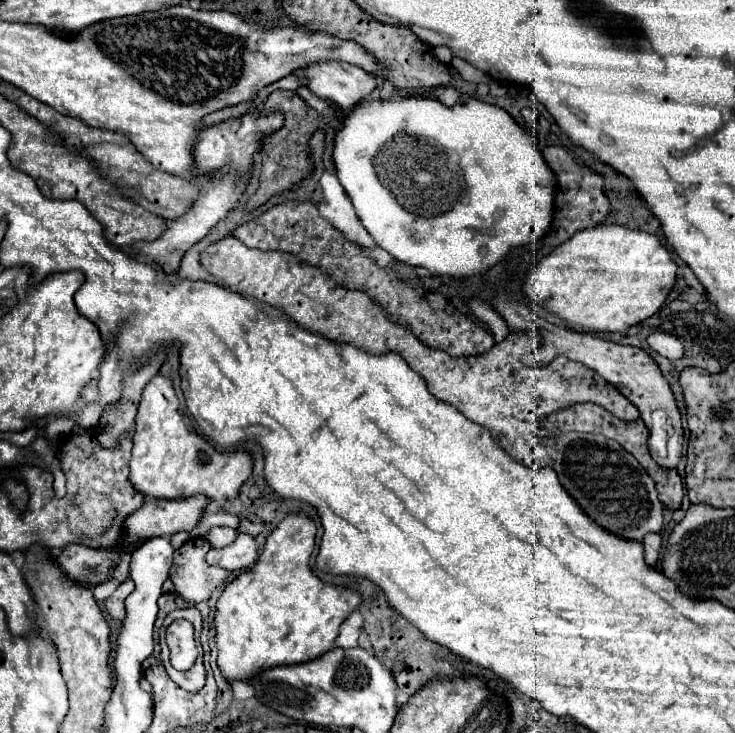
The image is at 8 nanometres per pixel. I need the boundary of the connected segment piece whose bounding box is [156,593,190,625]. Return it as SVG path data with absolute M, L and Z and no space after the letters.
M166 593L166 595L160 595L158 599L158 605L160 605L160 611L158 611L158 625L160 621L164 621L166 613L174 611L174 609L180 609L180 607L190 607L190 603L184 603L184 599L180 599L180 595L176 593Z

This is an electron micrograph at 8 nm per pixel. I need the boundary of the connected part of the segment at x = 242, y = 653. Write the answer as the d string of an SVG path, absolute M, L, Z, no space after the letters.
M288 515L266 539L264 551L258 563L236 577L220 595L216 603L216 647L218 647L218 667L226 681L248 681L258 673L282 665L300 665L322 657L332 651L334 639L342 621L356 611L360 605L360 595L344 587L334 587L322 583L310 571L310 555L314 551L314 523L304 515Z

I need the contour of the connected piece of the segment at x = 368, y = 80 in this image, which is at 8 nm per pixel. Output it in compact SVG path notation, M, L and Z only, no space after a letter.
M318 61L306 69L294 71L294 75L304 79L306 87L316 97L330 99L344 111L352 109L362 99L368 99L376 87L374 75L344 61Z

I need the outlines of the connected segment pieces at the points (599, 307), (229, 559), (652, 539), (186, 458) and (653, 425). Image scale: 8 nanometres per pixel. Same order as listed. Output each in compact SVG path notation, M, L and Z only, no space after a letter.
M598 225L576 231L566 243L542 257L536 265L524 271L522 289L539 307L560 317L570 325L580 325L592 331L626 331L632 325L652 317L668 297L676 281L676 263L666 247L650 233L632 231L620 225Z
M238 535L236 541L222 549L210 549L206 561L210 565L222 567L226 571L240 571L248 569L258 559L258 545L250 535Z
M649 533L643 539L644 556L646 563L655 566L658 562L659 552L662 545L661 533Z
M158 375L144 387L132 441L130 483L146 497L166 501L188 499L192 495L206 495L210 501L236 499L240 487L252 473L250 455L244 451L220 453L188 428L183 416L178 413L178 397L172 381L164 375Z
M504 295L494 297L492 305L504 317L504 321L508 323L508 327L512 331L530 331L532 327L536 327L536 331L542 335L542 345L536 351L532 351L528 357L530 365L544 367L550 361L554 361L556 357L564 355L572 361L584 363L586 367L598 371L598 375L602 375L608 383L612 383L624 395L628 395L632 399L632 403L640 409L640 417L646 423L646 427L650 429L648 447L650 447L654 461L662 467L678 467L678 461L682 455L682 443L684 443L682 417L680 417L680 411L676 407L676 399L674 399L658 363L654 361L654 357L648 351L638 349L638 347L630 347L630 345L610 343L610 341L604 341L604 339L598 339L592 335L570 331L564 325L548 323L546 319L538 317L532 309L528 309L524 303L508 299Z

